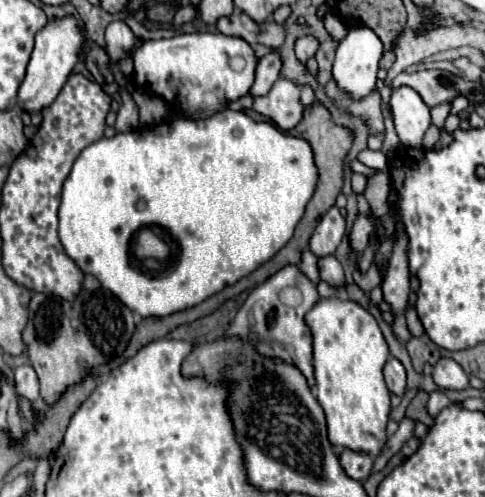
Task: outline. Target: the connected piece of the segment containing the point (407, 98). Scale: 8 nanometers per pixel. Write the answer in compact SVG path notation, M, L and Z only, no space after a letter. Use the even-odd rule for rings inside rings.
M400 87L390 97L396 133L404 147L422 147L424 133L432 125L430 107L412 87Z

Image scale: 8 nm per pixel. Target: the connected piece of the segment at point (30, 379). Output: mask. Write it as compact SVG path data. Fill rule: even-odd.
M20 365L14 369L14 383L16 383L16 391L18 395L36 401L38 395L38 377L36 371L32 369L32 365Z

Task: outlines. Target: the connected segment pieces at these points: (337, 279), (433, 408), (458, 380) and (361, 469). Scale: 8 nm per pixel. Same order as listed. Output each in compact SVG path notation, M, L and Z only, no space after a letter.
M334 255L318 257L318 269L320 269L320 279L330 283L330 285L342 285L344 283L344 271L342 265Z
M440 391L430 393L430 399L428 399L428 413L430 413L430 417L436 417L448 405L450 405L450 399L444 393L440 393Z
M440 359L434 365L432 379L440 389L466 389L468 387L468 375L454 359Z
M344 449L340 455L340 463L344 467L344 471L352 477L352 479L366 479L370 475L372 469L372 457L368 453L360 453L360 451L352 451L352 449Z

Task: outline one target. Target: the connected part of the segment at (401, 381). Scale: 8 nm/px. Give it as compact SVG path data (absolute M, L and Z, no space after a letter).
M388 357L388 363L384 367L384 381L390 389L390 393L402 397L404 389L406 389L406 371L402 367L402 363L396 357Z

